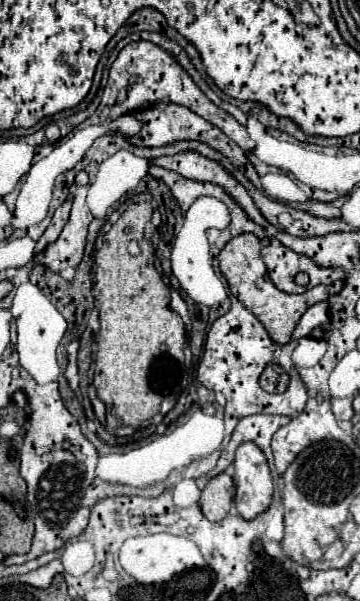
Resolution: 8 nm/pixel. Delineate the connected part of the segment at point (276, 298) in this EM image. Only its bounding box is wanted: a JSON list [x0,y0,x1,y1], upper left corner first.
[218,234,328,344]

